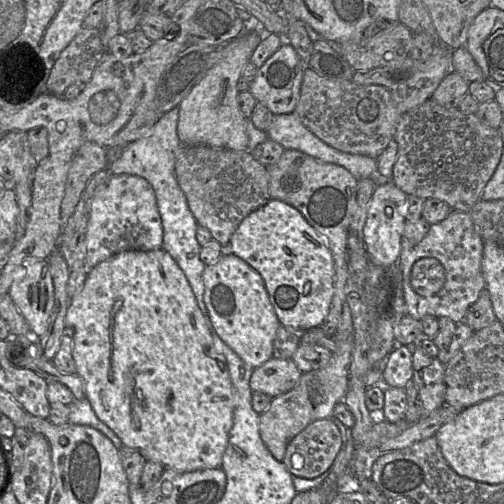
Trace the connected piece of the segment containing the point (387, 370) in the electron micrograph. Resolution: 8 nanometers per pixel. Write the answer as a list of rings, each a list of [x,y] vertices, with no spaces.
[[[396,345],[385,360],[382,370],[384,387],[404,388],[412,379],[412,346]]]

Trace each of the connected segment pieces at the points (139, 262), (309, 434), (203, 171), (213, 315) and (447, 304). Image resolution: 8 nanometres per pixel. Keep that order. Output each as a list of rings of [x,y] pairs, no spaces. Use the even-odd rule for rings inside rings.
[[[162,248],[151,251],[120,252],[88,271],[82,290],[69,301],[65,316],[65,333],[72,337],[72,354],[77,374],[85,387],[86,399],[96,416],[107,425],[123,445],[139,451],[146,461],[162,464],[178,472],[221,468],[223,455],[233,427],[235,394],[226,358],[215,349],[189,282],[175,260]]]
[[[329,418],[318,419],[289,441],[282,463],[292,476],[313,479],[331,467],[341,445],[337,426]]]
[[[181,145],[177,150],[174,171],[198,225],[208,229],[213,239],[222,246],[228,245],[231,236],[246,216],[271,199],[266,166],[257,161],[248,150],[234,151],[207,145]]]
[[[223,247],[223,254],[217,262],[212,265],[207,265],[204,269],[204,303],[219,337],[246,364],[256,369],[273,357],[273,341],[280,322],[270,302],[261,275],[244,260],[225,251]]]
[[[452,209],[444,220],[430,225],[428,233],[421,241],[412,242],[402,237],[397,264],[402,273],[406,314],[418,321],[431,315],[436,318],[448,317],[456,324],[463,322],[468,307],[478,299],[486,286],[481,267],[483,244],[469,212]]]

